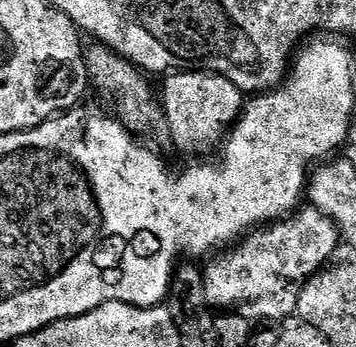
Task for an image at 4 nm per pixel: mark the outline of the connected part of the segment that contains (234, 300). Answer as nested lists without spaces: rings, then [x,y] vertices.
[[[310,206],[300,207],[290,218],[248,235],[238,246],[216,255],[210,261],[212,264],[208,268],[206,266],[203,272],[208,305],[215,310],[230,310],[252,322],[258,322],[258,320],[286,321],[298,313],[301,290],[307,285],[307,281],[334,257],[340,244],[339,231],[325,214],[321,214]]]

